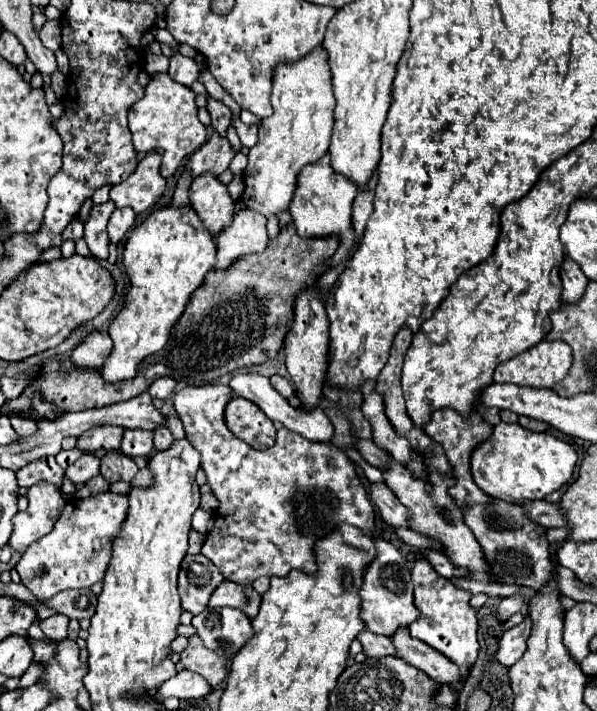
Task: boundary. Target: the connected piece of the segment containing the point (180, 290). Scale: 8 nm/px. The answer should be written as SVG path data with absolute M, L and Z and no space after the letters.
M191 203L183 207L167 205L161 209L155 209L143 223L139 223L127 237L125 251L123 251L123 265L127 269L127 275L131 279L131 287L125 299L125 309L119 311L119 315L113 319L109 327L109 335L113 339L113 351L107 357L105 365L101 367L105 381L123 381L123 379L133 379L137 373L137 365L141 363L143 357L157 353L159 349L165 347L169 339L169 331L181 317L191 293L203 283L205 275L215 269L217 261L217 245L215 237L209 229L205 229L203 221L191 207Z

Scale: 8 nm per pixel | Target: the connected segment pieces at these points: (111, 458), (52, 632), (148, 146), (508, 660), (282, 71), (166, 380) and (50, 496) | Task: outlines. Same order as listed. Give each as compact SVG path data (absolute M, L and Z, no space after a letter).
M109 451L101 457L101 475L109 481L131 481L137 475L139 467L135 465L135 461L131 457L125 457L117 451Z
M55 614L45 620L40 621L40 628L49 639L67 639L67 630L70 619L63 614Z
M167 73L149 75L149 83L145 87L145 97L129 109L129 129L133 133L133 145L137 151L161 149L161 153L163 153L161 175L163 177L175 175L181 169L181 165L207 139L207 129L197 119L195 93L189 87L173 81Z
M527 613L525 619L519 625L515 625L513 629L503 633L501 643L499 643L499 651L497 651L499 663L511 667L517 659L521 659L521 655L527 649L529 631L531 631L531 619L529 619L529 613Z
M319 47L293 65L277 65L271 93L273 115L261 121L259 141L249 149L249 163L243 171L243 203L265 217L289 211L297 189L297 177L305 165L317 163L329 149L333 129L335 97L327 53Z
M159 377L149 387L149 395L153 399L167 399L167 397L171 397L173 389L175 389L175 379L171 379L171 377Z
M45 481L33 485L27 493L27 499L29 499L27 511L19 511L13 517L15 529L9 539L9 545L19 553L25 553L27 545L41 539L53 529L65 505L61 491L53 489L53 485Z

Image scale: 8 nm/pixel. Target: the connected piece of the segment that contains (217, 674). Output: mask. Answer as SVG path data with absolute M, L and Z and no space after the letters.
M197 635L189 637L187 649L181 653L181 663L185 665L185 669L195 671L201 677L205 677L209 681L211 689L219 687L223 683L223 679L227 677L227 661L223 657L215 655L213 651L205 649Z

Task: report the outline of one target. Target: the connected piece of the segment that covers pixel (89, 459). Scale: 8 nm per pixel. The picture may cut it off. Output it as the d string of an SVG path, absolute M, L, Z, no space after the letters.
M83 455L65 469L65 477L71 479L75 485L83 485L95 475L99 475L99 459L95 455L87 455L87 457Z

